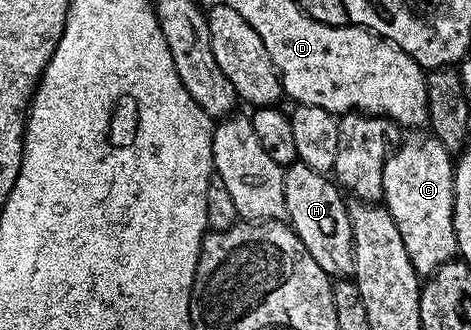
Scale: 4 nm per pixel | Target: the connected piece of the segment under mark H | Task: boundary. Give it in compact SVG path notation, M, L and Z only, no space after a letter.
M294 163L288 166L283 173L283 199L285 200L287 224L295 231L295 235L299 235L303 247L307 247L307 255L311 255L311 259L315 259L315 263L319 263L319 267L323 267L323 271L330 279L352 278L355 267L353 228L349 218L349 207L342 190L326 174L311 171L311 167Z

